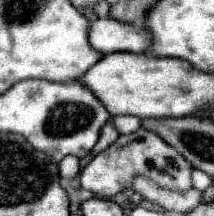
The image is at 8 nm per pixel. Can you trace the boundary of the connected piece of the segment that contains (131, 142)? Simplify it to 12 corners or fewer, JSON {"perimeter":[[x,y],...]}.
{"perimeter":[[154,131],[120,135],[82,169],[96,197],[134,177],[192,189],[194,167]]}

